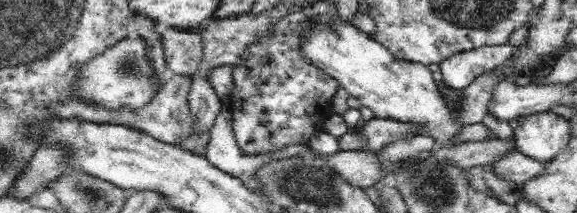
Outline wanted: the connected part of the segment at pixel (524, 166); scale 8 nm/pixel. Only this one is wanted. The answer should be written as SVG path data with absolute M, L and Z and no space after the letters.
M516 148L500 152L492 162L492 174L502 181L510 181L520 186L539 174L546 165L524 156Z

